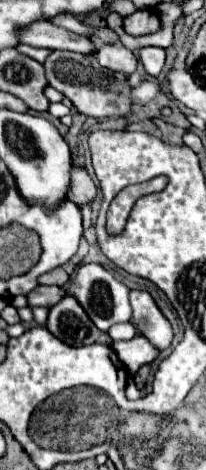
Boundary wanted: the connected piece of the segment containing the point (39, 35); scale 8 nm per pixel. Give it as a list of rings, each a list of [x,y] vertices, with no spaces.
[[[52,22],[32,24],[32,28],[24,28],[24,32],[20,32],[20,42],[48,50],[72,50],[86,56],[98,50],[88,36],[68,32],[66,28],[60,28]]]

